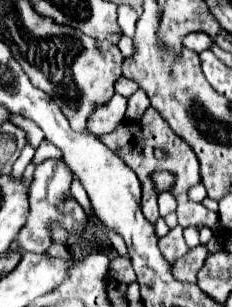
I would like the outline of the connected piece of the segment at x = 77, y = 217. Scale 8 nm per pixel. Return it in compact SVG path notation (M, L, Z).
M45 160L41 166L35 168L35 180L33 180L33 184L29 188L29 220L27 220L25 228L21 228L21 232L17 236L19 248L24 253L41 254L49 248L49 244L53 242L51 234L49 234L51 220L61 220L63 226L69 232L75 232L75 234L83 232L89 226L89 220L87 220L83 208L77 204L77 200L67 198L69 184L71 184L71 172L59 160Z

